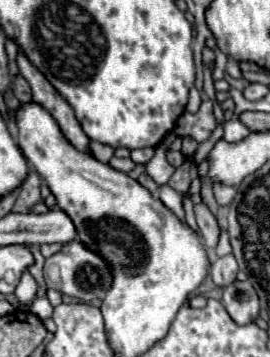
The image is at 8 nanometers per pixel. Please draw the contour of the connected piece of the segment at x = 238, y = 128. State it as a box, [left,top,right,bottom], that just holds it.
[223,117,251,143]

